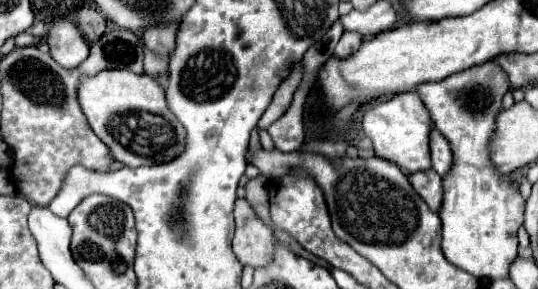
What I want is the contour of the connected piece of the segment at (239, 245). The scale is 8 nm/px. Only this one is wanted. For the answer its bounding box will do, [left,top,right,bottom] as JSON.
[232,198,272,268]

